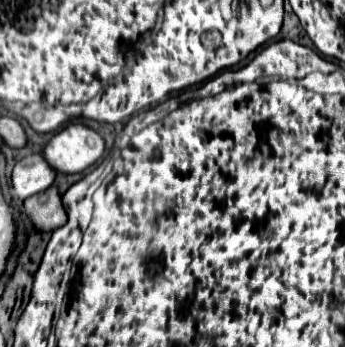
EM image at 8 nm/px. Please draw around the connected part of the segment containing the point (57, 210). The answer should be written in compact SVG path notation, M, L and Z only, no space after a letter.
M48 187L46 191L28 197L24 201L24 213L40 233L50 233L66 223L66 211L56 187Z

